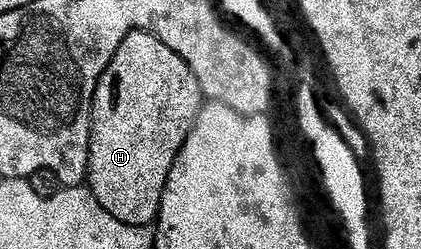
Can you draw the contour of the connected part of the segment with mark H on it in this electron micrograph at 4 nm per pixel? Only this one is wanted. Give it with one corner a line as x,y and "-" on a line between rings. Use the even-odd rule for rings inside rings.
135,30
121,40
121,48
117,48
109,68
105,68
99,78
91,105
91,147
86,181
97,202
115,220
130,227
143,227
151,226
158,219
169,172
204,105
203,89
197,76
193,76
189,64
185,64
169,44
161,44
157,36
143,30

